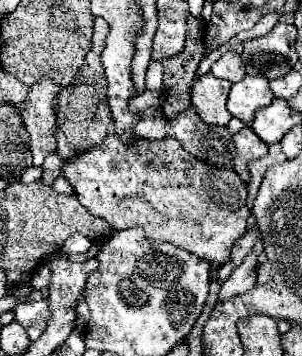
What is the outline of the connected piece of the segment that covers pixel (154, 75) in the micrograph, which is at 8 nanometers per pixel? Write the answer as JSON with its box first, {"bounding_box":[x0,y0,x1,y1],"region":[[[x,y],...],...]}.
{"bounding_box":[146,61,162,91],"region":[[[150,61],[148,73],[146,73],[146,89],[158,91],[162,89],[162,65],[158,61]]]}

